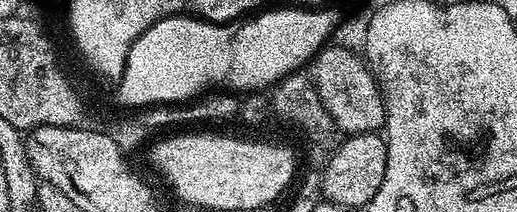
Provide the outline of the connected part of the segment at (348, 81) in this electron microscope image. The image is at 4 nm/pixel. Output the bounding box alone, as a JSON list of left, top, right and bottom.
[310,44,385,136]

